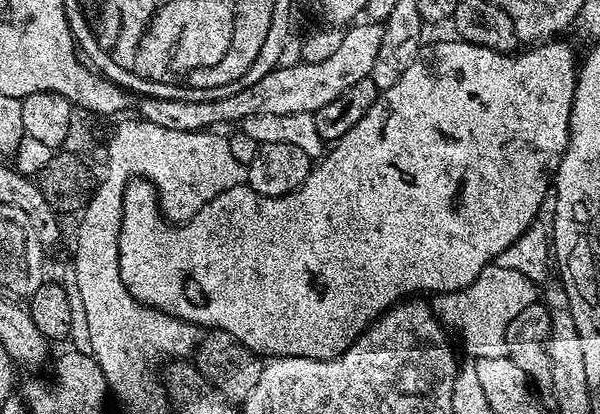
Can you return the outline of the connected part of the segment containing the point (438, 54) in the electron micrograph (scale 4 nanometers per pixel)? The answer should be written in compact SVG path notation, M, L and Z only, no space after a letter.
M459 40L451 41L452 42L440 42L428 55L425 53L423 55L423 58L425 57L424 62L423 58L422 60L412 62L410 68L406 68L406 72L402 72L402 77L398 79L398 84L394 84L394 88L383 91L383 93L377 97L376 103L370 108L370 112L366 112L366 116L362 116L362 120L358 120L358 124L354 124L354 128L350 128L350 132L346 132L346 136L339 138L331 149L313 165L311 172L306 176L306 180L302 185L286 196L282 196L281 198L262 196L258 192L254 192L251 186L241 184L230 188L226 192L222 192L218 196L214 196L214 200L210 200L205 204L190 221L173 224L169 222L162 213L160 199L155 186L146 178L133 178L131 182L128 182L126 192L124 193L124 212L122 214L122 224L120 225L120 239L118 240L118 252L120 253L118 256L118 268L122 276L122 284L126 284L130 296L134 296L139 302L144 302L147 306L153 306L155 310L161 310L170 316L181 318L184 322L191 322L197 327L223 328L228 330L242 344L246 344L246 348L250 348L254 353L261 356L275 356L278 358L336 358L342 352L349 350L352 343L355 342L377 318L391 310L393 305L399 303L405 296L419 295L416 294L419 290L432 290L431 293L433 295L438 295L450 294L466 289L484 268L495 263L499 254L506 252L506 248L510 248L510 244L514 244L514 240L518 240L518 236L522 236L526 232L526 228L533 226L537 219L539 219L536 217L539 216L540 209L544 206L544 197L546 197L547 194L549 197L550 191L553 189L556 170L560 166L562 156L568 147L570 112L572 111L574 88L576 87L578 58L572 55L572 50L566 43L560 42L564 40L541 42L533 45L531 48L524 48L519 52L510 54L494 52L490 48L482 48L481 46L470 44L469 42L461 42Z

